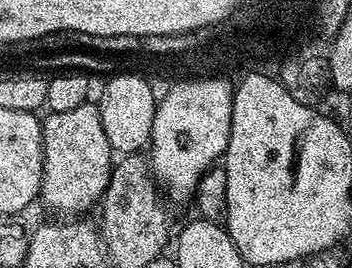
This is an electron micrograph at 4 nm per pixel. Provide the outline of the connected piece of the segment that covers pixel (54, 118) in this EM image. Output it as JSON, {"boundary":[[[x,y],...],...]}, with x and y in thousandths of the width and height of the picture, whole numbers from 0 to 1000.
{"boundary":[[[250,377],[188,422],[142,422],[122,463],[122,657],[111,743],[168,810],[213,810],[273,769],[315,657],[321,567],[287,481],[281,403]]]}

